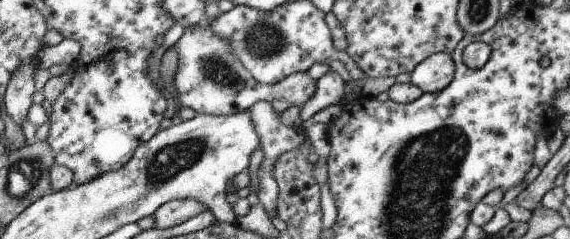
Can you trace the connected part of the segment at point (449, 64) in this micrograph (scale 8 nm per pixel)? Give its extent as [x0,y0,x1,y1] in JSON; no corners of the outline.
[410,53,455,93]

